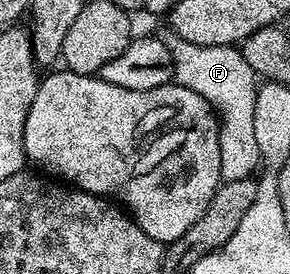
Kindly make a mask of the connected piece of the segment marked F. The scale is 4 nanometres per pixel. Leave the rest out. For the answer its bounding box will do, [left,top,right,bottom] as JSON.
[169,38,261,181]

